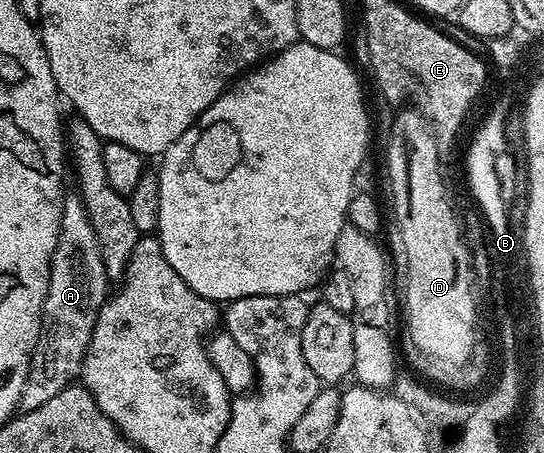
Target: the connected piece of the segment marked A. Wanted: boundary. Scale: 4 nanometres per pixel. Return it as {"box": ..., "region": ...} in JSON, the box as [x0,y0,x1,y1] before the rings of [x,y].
{"box":[18,193,108,412],"region":[[[78,193],[67,194],[62,201],[60,233],[50,262],[48,293],[44,297],[42,328],[36,349],[30,358],[28,377],[20,393],[18,411],[31,412],[56,397],[81,376],[82,362],[92,341],[96,317],[108,298],[108,280],[96,231]]]}

